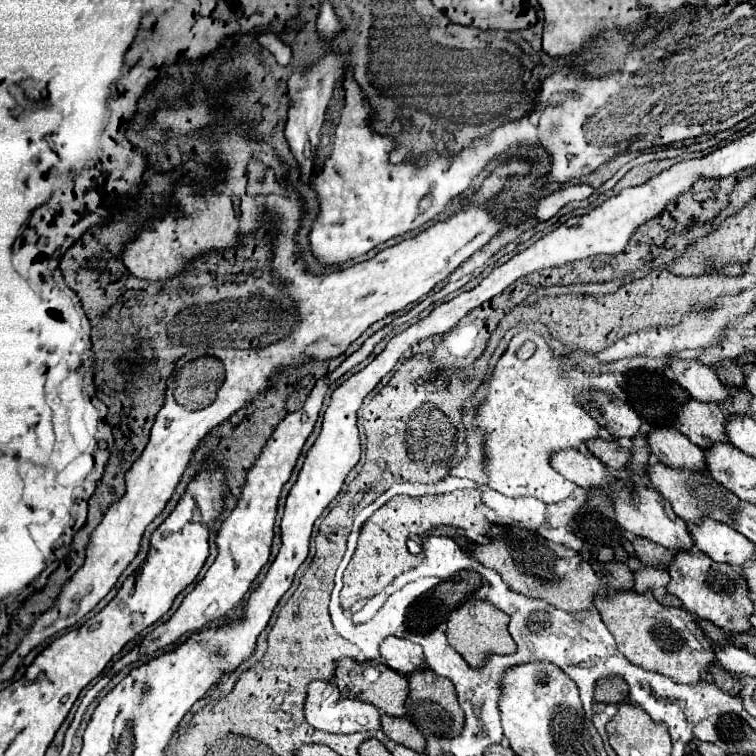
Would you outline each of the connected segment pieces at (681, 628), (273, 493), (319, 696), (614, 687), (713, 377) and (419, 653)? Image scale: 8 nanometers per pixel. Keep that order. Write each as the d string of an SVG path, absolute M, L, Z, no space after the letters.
M633 590L619 594L615 592L607 598L595 596L595 608L613 634L617 648L633 664L643 670L663 674L675 684L695 686L699 682L711 682L709 670L711 664L715 664L715 650L691 612L685 612L683 608L667 608L659 604L651 592L637 594Z
M347 358L337 370L321 378L311 394L307 396L307 402L299 412L291 412L285 416L285 420L275 428L271 438L267 440L265 448L261 450L257 462L247 474L247 484L241 490L241 498L235 506L235 510L227 516L223 526L219 528L219 534L215 538L217 542L217 558L215 564L207 570L205 578L197 582L197 586L183 598L177 612L163 624L159 624L149 636L145 636L145 644L149 650L161 650L169 644L175 644L179 636L199 632L201 628L209 626L211 622L221 622L227 618L227 612L233 610L245 594L249 592L253 580L259 576L261 568L269 560L271 542L273 542L273 524L275 524L275 512L277 512L277 500L281 494L283 484L289 480L293 466L297 462L297 456L303 450L303 444L307 436L313 432L313 426L317 422L323 396L329 390L329 384L341 378L349 368L353 366L353 358Z
M313 682L307 690L305 702L307 722L329 734L355 734L355 732L375 732L381 728L381 714L373 704L361 702L357 698L343 698L333 682Z
M605 678L595 688L595 700L603 704L627 702L627 684L623 684L621 678Z
M679 360L671 362L673 378L699 402L705 404L725 404L729 402L727 388L719 382L717 374L695 360Z
M389 636L381 644L381 656L383 656L385 664L389 664L391 670L395 670L397 674L403 674L403 676L411 676L413 672L427 668L423 648L419 644L403 640L403 638Z

